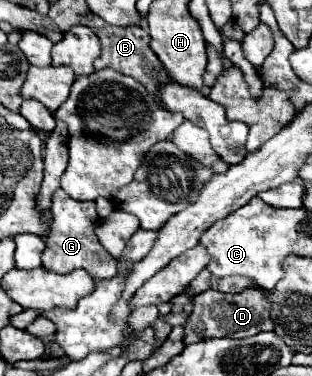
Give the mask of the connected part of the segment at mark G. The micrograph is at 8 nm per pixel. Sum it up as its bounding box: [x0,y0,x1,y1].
[42,189,116,277]

